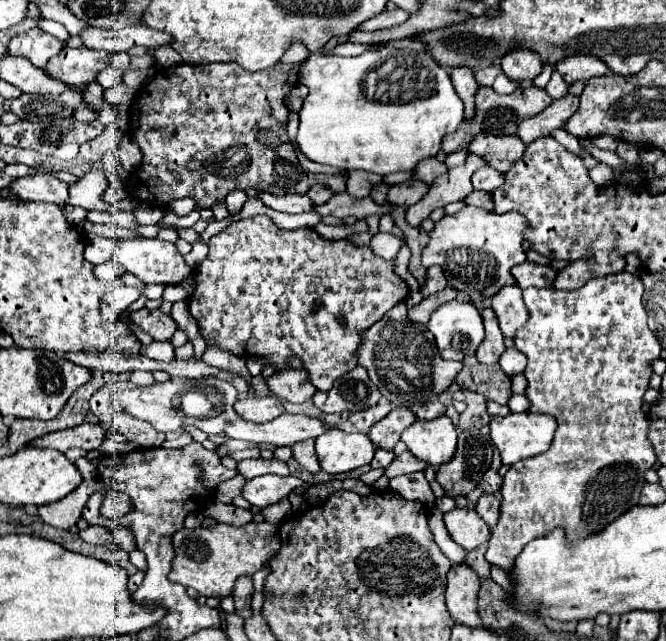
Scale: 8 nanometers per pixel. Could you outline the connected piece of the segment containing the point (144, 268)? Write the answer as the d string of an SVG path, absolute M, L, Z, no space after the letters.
M159 238L121 240L115 258L145 284L179 284L191 274L175 244L161 242Z

